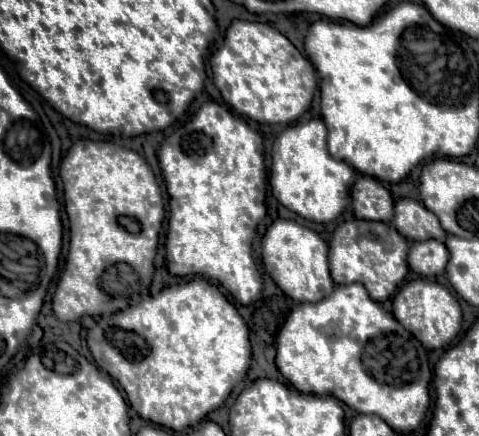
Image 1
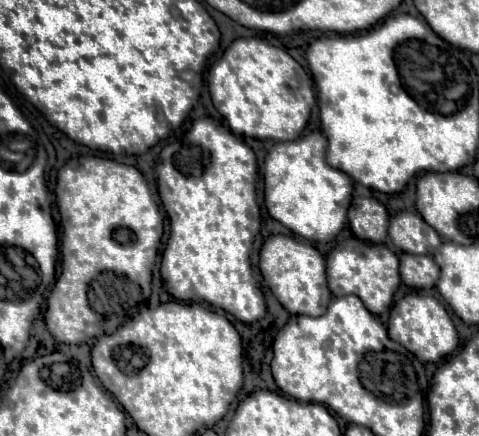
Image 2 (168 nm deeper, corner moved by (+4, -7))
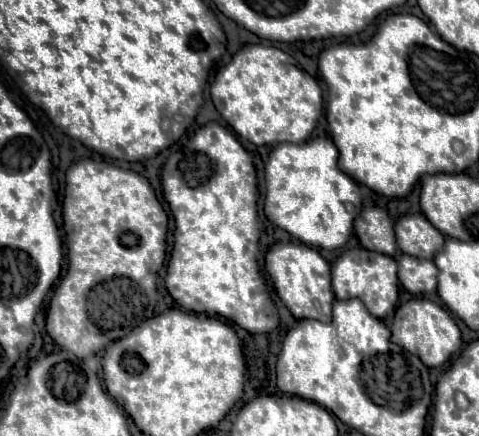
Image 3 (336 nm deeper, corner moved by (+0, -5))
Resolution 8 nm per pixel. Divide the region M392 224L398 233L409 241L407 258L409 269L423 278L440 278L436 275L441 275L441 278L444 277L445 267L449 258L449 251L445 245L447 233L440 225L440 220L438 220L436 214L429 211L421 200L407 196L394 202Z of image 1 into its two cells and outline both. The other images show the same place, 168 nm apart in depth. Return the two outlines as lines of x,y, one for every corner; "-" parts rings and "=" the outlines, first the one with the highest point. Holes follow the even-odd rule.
411,196
396,200
393,204
393,227
409,242
437,239
445,242
447,233
436,214
=
437,239
409,242
407,263
409,269
423,278
438,279
444,277
448,264
449,251
445,242

